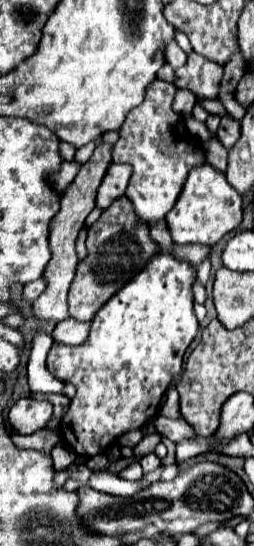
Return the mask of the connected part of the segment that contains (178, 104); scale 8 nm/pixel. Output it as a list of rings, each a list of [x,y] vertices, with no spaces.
[[[177,90],[175,98],[173,98],[173,110],[181,116],[181,118],[189,118],[191,116],[191,110],[195,106],[195,96],[187,90]]]

